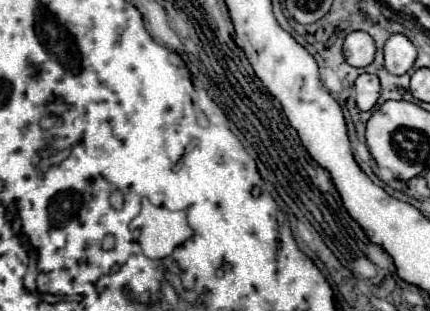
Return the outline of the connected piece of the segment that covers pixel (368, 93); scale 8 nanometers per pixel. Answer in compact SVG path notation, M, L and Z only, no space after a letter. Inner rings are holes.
M361 74L355 80L355 100L359 110L371 110L377 104L377 98L381 94L381 86L379 86L379 78L375 74Z

